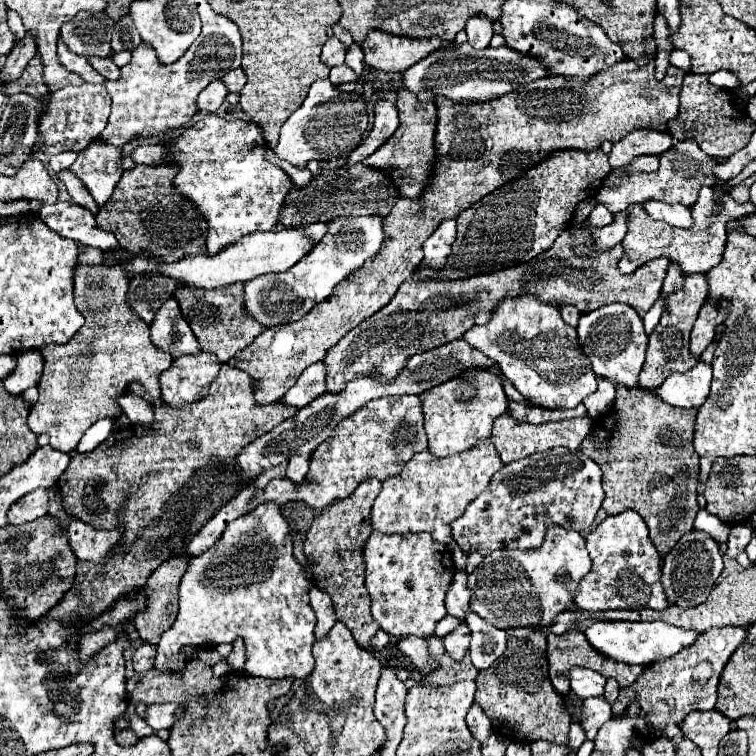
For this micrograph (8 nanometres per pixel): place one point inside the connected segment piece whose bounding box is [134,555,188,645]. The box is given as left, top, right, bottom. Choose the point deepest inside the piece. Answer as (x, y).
(162, 586)

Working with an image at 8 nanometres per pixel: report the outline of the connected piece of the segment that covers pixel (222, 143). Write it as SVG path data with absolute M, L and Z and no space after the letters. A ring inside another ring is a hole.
M206 115L202 121L186 129L174 143L168 145L174 153L174 163L180 167L180 173L174 177L174 189L188 197L198 211L208 219L208 253L220 253L224 245L240 241L240 237L254 231L272 231L278 221L278 213L284 205L284 197L292 187L290 177L270 161L264 153L268 145L264 143L262 129L246 121L226 121L212 115Z

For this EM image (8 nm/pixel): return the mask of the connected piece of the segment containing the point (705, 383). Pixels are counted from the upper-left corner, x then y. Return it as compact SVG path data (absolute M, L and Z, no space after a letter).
M698 361L696 367L692 367L690 371L680 375L673 373L660 387L651 392L676 407L698 409L698 405L704 403L710 393L710 381L712 381L712 367Z

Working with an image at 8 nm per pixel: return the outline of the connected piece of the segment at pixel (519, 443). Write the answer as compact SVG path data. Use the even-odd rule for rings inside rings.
M506 411L504 415L496 417L494 427L492 427L492 435L490 441L494 443L502 463L512 463L516 459L524 459L532 453L538 451L548 451L554 447L566 447L566 449L578 449L580 443L584 441L584 437L588 435L592 425L592 419L588 415L584 417L574 417L574 419L566 419L560 423L544 423L544 425L530 425L530 423L518 423L514 417L510 417L510 413Z

